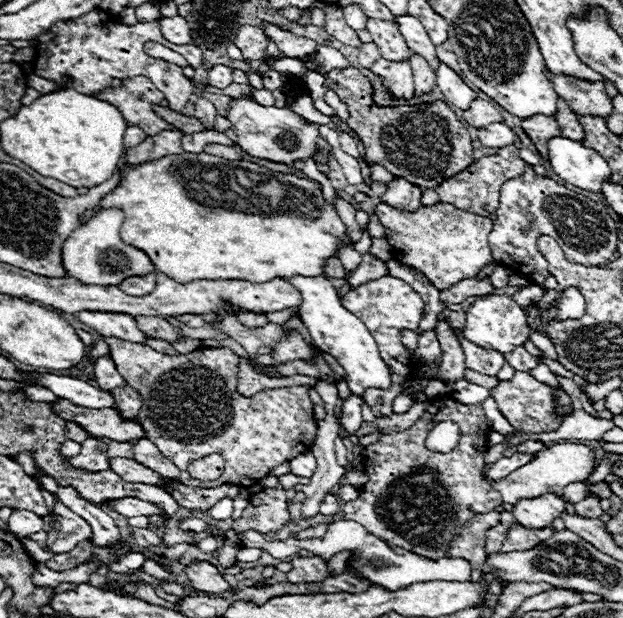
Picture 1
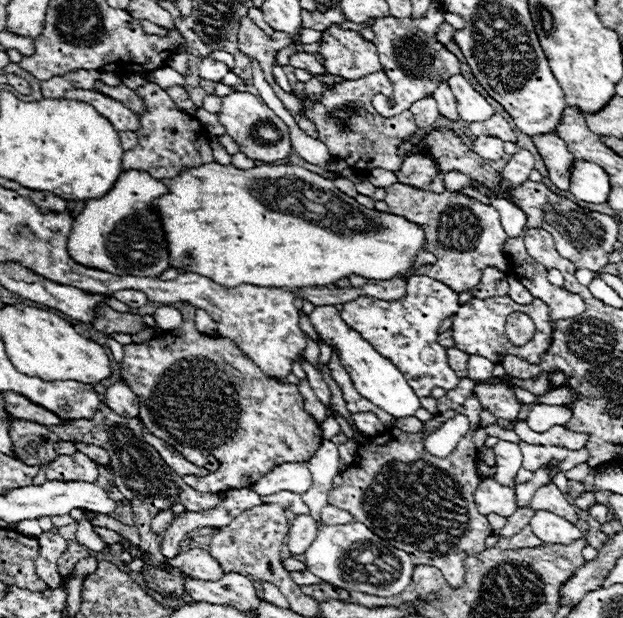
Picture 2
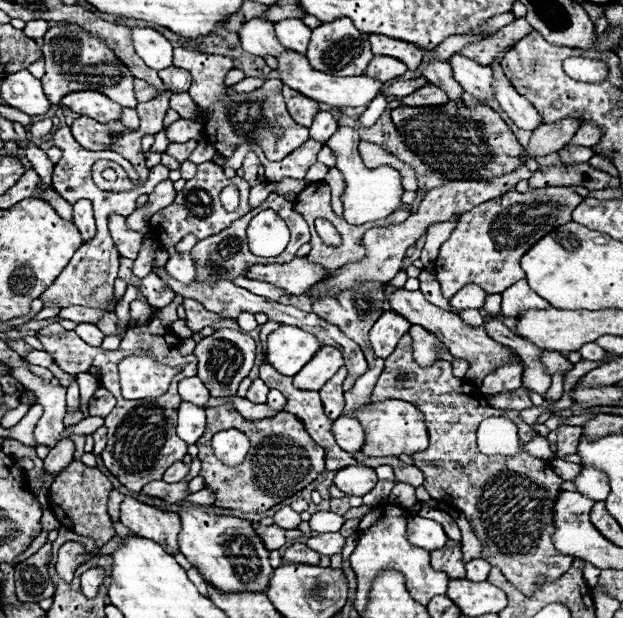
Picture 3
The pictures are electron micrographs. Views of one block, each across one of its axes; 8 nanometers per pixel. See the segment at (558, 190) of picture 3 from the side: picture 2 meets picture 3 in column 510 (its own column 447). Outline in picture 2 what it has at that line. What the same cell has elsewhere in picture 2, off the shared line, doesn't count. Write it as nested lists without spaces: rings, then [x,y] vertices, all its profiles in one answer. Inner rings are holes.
[[[400,182],[386,188],[384,202],[390,206],[390,212],[408,216],[408,220],[414,220],[416,224],[424,224],[424,246],[430,252],[434,252],[438,262],[432,268],[416,270],[416,274],[430,276],[434,280],[448,284],[450,288],[456,288],[456,292],[464,292],[480,282],[488,266],[498,266],[502,272],[508,270],[508,260],[502,252],[504,240],[508,236],[500,224],[500,214],[496,208],[468,198],[464,194],[434,194],[430,190],[420,190]]]

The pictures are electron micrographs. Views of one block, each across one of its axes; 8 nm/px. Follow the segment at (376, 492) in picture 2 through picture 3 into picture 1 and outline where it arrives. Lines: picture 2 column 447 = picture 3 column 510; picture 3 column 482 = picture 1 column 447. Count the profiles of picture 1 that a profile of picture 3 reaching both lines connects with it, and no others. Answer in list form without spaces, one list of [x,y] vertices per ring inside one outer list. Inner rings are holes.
[[[438,398],[428,406],[424,416],[412,424],[408,430],[398,434],[382,434],[374,444],[366,446],[366,466],[368,470],[368,490],[360,498],[342,504],[344,518],[364,524],[374,536],[396,544],[418,556],[438,560],[450,558],[448,544],[452,538],[460,536],[466,520],[474,514],[492,512],[502,506],[502,498],[484,480],[484,454],[488,422],[480,404],[468,406],[452,398]],[[444,420],[454,420],[460,424],[462,438],[460,444],[450,454],[434,454],[426,450],[424,440],[428,432]],[[410,474],[426,476],[430,474],[430,484],[406,484],[404,478]]]

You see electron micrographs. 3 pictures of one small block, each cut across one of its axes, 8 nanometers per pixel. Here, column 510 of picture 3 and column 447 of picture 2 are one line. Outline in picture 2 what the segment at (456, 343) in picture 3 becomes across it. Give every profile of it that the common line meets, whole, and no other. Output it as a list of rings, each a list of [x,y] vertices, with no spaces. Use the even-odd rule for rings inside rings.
[[[448,348],[446,356],[448,356],[448,364],[454,370],[454,374],[458,378],[466,378],[468,376],[468,358],[470,356],[466,352],[458,350],[458,348]]]

